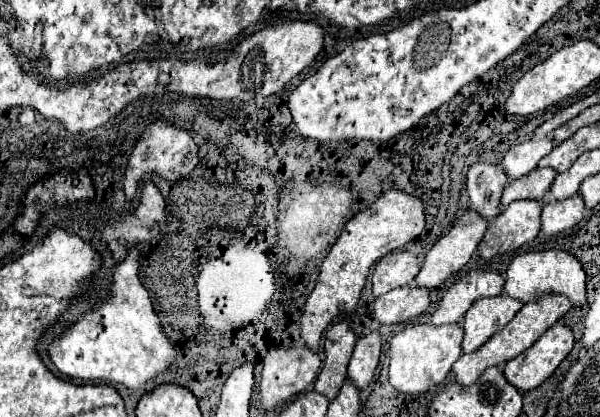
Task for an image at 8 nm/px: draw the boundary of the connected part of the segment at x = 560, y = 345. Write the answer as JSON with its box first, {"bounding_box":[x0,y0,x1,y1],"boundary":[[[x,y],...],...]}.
{"bounding_box":[503,323,573,393],"boundary":[[[555,323],[533,343],[533,347],[509,361],[503,373],[513,387],[525,393],[549,379],[571,349],[573,331],[563,323]]]}

